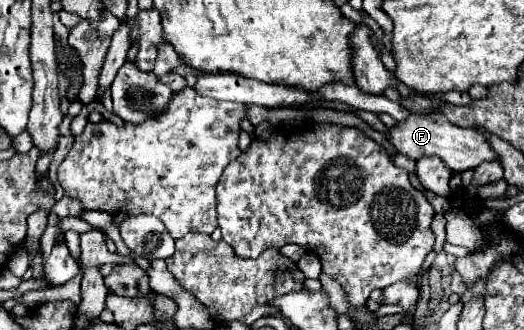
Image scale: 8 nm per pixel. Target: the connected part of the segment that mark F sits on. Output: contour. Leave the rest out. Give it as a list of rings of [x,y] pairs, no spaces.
[[[429,113],[429,115],[409,115],[407,121],[401,121],[395,129],[391,129],[389,141],[393,147],[407,155],[409,159],[417,161],[421,157],[439,157],[451,171],[463,173],[467,169],[475,169],[483,161],[499,159],[499,155],[489,147],[489,141],[475,129],[461,129],[457,125],[451,125],[445,115]]]

